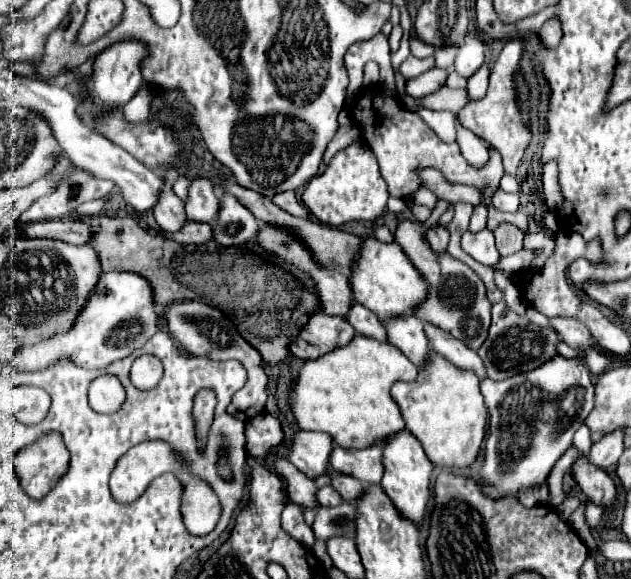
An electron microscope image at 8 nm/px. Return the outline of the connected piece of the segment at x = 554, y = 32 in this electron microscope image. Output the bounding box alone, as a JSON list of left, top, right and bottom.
[541,18,561,45]

